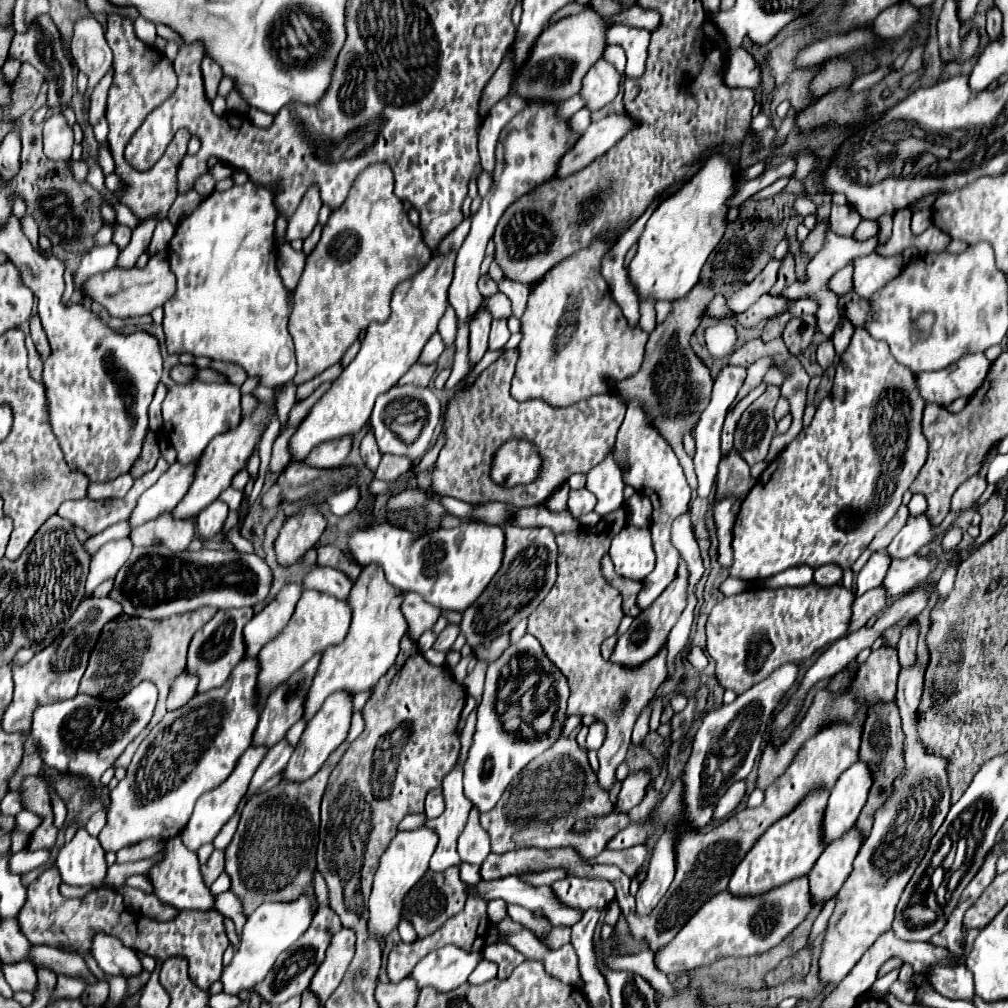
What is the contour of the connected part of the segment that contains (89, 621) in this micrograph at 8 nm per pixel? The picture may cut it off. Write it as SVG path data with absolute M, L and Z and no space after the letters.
M86 597L78 605L78 609L70 617L70 621L66 623L62 635L58 637L62 641L70 641L70 645L66 645L66 649L60 645L48 645L46 649L36 653L26 665L12 667L12 671L14 671L14 699L8 707L8 711L4 713L2 727L6 731L26 729L26 733L30 733L32 713L36 707L54 703L54 701L72 699L78 691L78 683L80 683L84 669L86 669L86 663L88 663L88 655L90 655L104 623L108 623L108 619L114 619L120 613L122 613L120 603L116 603L108 597L104 597L104 599Z

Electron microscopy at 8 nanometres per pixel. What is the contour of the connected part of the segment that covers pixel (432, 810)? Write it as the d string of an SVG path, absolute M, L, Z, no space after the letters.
M432 789L426 797L426 817L434 819L438 815L442 815L444 811L444 799L442 799L442 791L440 789Z

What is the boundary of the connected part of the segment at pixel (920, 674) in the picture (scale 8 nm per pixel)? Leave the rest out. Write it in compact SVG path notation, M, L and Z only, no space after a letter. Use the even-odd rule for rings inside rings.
M916 661L914 665L902 669L898 675L896 705L900 709L902 729L906 735L906 743L904 743L906 769L904 769L904 775L896 781L896 787L894 787L894 793L890 795L890 799L876 811L872 833L860 847L858 857L854 859L854 869L852 869L850 877L846 879L844 887L840 889L840 893L836 895L836 907L828 921L828 931L826 931L820 961L818 961L820 981L826 985L838 985L850 973L850 969L860 961L860 957L874 943L874 939L890 929L900 893L904 891L904 887L910 881L912 873L916 871L918 863L922 861L932 835L936 833L936 829L940 827L940 823L946 817L944 815L948 809L946 807L948 781L946 781L946 771L944 771L946 759L928 755L924 751L924 745L920 745L920 741L916 741L916 709L918 709L918 703L922 697L924 671L926 671L926 665L922 661ZM928 779L936 779L936 789L940 793L938 801L930 793L932 781L928 781Z

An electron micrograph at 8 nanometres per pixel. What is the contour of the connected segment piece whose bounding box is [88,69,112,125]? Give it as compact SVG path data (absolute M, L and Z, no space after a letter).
M112 69L106 73L106 77L96 85L94 93L92 93L92 105L90 105L90 123L96 125L106 111L106 97L108 97L108 87L112 83Z

